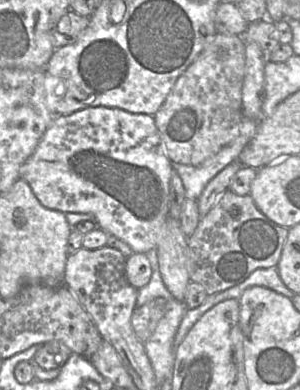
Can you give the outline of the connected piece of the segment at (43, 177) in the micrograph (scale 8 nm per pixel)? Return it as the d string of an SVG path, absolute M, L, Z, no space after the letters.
M104 106L90 107L69 115L55 116L42 136L33 154L20 168L20 178L31 187L39 202L46 208L65 213L86 213L95 217L97 228L114 235L130 246L133 253L147 253L156 248L161 228L169 217L169 184L174 172L174 164L165 154L159 130L153 115L131 113L120 108Z

